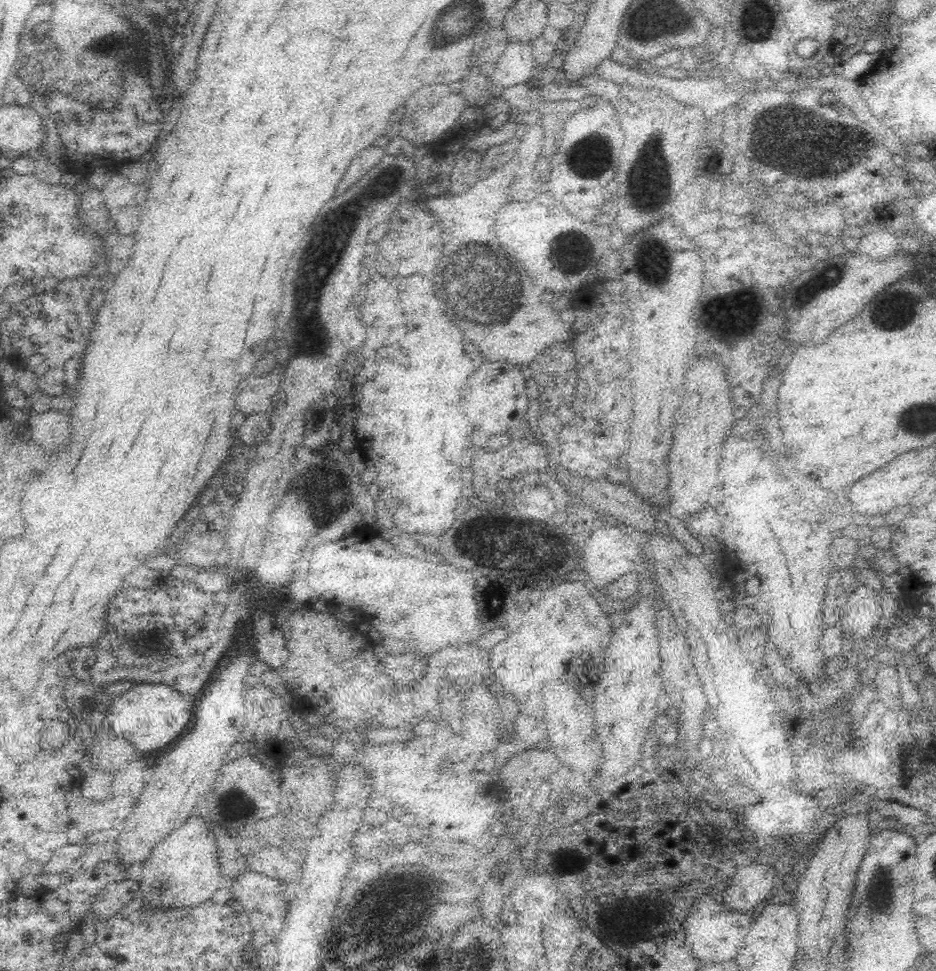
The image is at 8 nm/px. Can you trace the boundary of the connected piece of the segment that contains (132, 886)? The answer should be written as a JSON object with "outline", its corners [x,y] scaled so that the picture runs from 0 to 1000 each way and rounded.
{"outline":[[[144,904],[113,910],[97,928],[100,945],[113,947],[122,943],[145,923],[145,918],[147,918],[147,905]]]}

